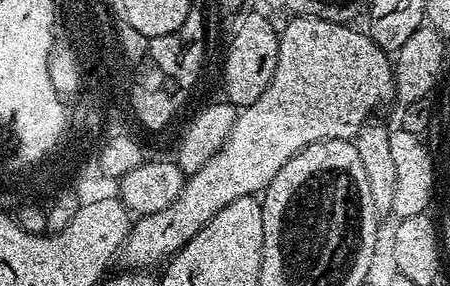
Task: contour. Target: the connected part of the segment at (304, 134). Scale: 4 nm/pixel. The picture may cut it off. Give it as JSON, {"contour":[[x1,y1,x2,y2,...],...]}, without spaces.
{"contour":[[293,17,279,33,277,47,277,67,269,87,253,104,238,110,232,130,229,131,224,145,216,151,211,159,196,173,184,180,181,191,173,203,153,215,139,217,127,232,127,241,121,250,124,266,132,270,144,267,155,267,155,264,166,262,178,249,221,207,233,203,233,199,254,197,262,194,264,189,273,183,273,175,293,159,305,147,318,141,341,139,350,141,357,136,363,125,367,124,370,114,382,101,392,100,395,91,395,70,392,58,377,43,371,40,366,32,358,33,350,24,338,25,316,17]]}

